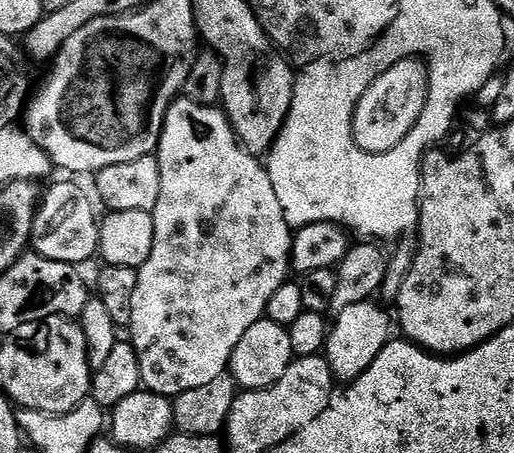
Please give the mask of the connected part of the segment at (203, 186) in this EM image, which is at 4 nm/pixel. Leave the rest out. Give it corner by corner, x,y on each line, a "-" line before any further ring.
176,101
172,103
170,109
167,111
167,115
163,118
163,128
159,134
159,146
157,148
157,158
159,160
159,172
161,173
161,197
157,201
155,210
153,212
155,216
155,236
153,237
153,253
149,253
149,261
145,261
145,265
138,268
139,277
137,279
137,289
133,295
133,301
131,302
131,322
129,324
129,330
131,330
131,336
129,336
129,342
132,347
135,348
137,353
137,361
139,362
139,368
141,369
141,377
143,378
142,386
148,391
152,391
155,394
166,395
168,397
174,397
185,393
189,389
201,389
207,387
209,381
217,381
217,377
228,374
231,358
235,356
235,350
237,350
237,341
241,341
249,333
249,329
256,326
267,314
267,306
269,301
273,297
273,293
277,293
277,289
281,289
283,283
288,282
289,276
292,274
292,238
293,229
285,221
285,213
281,209
281,201
277,201
277,193
273,189
273,181
270,180
270,173
268,168
264,166
262,162
256,156
252,155
242,143
239,142
234,127
231,126
226,114
222,110
216,109
211,105
191,105
195,107
182,107
182,102

